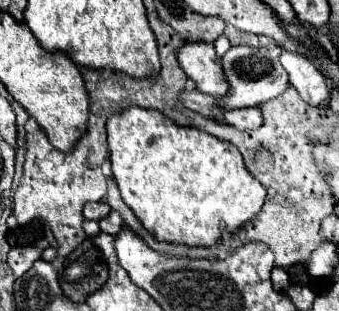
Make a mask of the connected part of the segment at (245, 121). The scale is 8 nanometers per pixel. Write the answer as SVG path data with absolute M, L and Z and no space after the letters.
M240 108L240 110L230 110L224 114L224 122L236 130L254 130L262 124L260 108Z

